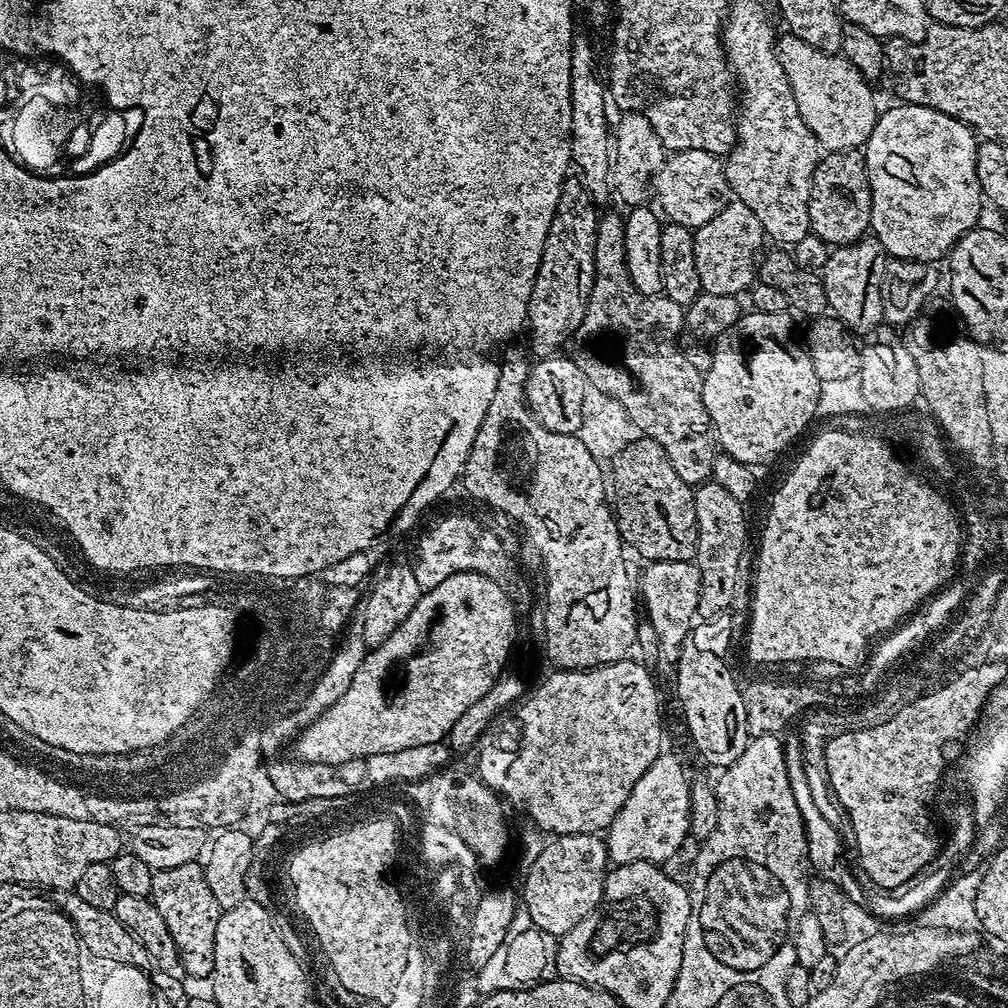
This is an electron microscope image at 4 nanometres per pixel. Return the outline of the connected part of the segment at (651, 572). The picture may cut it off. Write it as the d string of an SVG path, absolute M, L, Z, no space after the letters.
M653 560L645 563L644 573L638 576L638 596L642 601L642 612L648 615L652 623L652 632L656 635L655 647L665 661L680 659L680 652L689 643L688 631L692 620L697 619L698 586L700 575L691 560L674 562L673 560Z

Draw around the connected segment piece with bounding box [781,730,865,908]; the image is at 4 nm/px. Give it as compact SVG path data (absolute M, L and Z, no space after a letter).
M794 730L785 731L781 735L783 756L786 758L787 777L790 781L791 794L794 795L794 802L798 805L799 813L802 814L805 835L805 855L809 867L815 871L814 874L824 881L836 884L847 896L851 907L865 907L865 896L862 888L856 882L854 876L849 872L848 864L845 862L845 847L842 848L842 840L837 832L835 823L832 823L820 813L814 803L808 776L806 776L805 760L803 756L803 742L801 733Z

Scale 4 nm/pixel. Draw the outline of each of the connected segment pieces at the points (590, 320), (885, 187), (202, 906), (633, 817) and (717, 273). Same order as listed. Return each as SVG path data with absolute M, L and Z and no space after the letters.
M608 212L605 216L603 213L596 222L594 278L586 302L586 314L582 314L582 322L570 341L570 358L578 370L582 370L585 381L601 392L601 397L616 400L621 405L629 425L637 428L641 437L658 442L658 446L666 450L666 458L670 458L670 466L674 466L678 478L695 486L712 479L718 445L702 402L704 381L701 369L696 369L680 349L683 327L684 308L681 305L670 302L670 298L663 294L642 294L630 282L625 266L624 216L616 212Z
M897 103L897 108L892 108L889 112L881 111L876 117L876 125L870 134L868 143L864 145L864 165L868 171L868 185L872 195L872 223L870 225L871 235L876 237L877 242L884 247L885 253L889 257L898 260L919 260L921 262L933 262L939 258L947 257L950 249L956 245L957 240L964 236L971 228L977 227L980 216L980 204L982 197L978 178L974 174L974 158L976 157L977 137L971 128L961 120L950 118L950 114L942 114L933 108L918 106L917 104Z
M193 862L155 873L150 899L166 921L166 930L170 930L174 946L178 946L178 958L184 967L185 977L207 981L214 970L214 934L222 918L222 909L218 902L214 902L214 894L210 894L203 867Z
M661 754L638 778L630 798L618 810L614 822L606 830L608 858L613 865L646 862L660 865L690 835L688 815L690 814L690 794L688 786L690 776L684 773L680 760L676 756Z
M729 199L720 212L714 214L704 226L695 229L692 238L692 265L696 267L696 277L701 289L710 294L734 297L747 293L758 276L758 257L761 255L760 247L763 244L766 244L766 237L762 222L758 222L754 210L750 210L750 206L746 206L741 200Z

